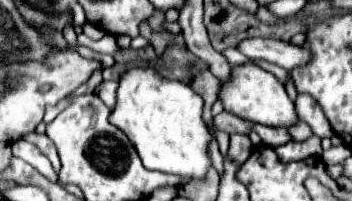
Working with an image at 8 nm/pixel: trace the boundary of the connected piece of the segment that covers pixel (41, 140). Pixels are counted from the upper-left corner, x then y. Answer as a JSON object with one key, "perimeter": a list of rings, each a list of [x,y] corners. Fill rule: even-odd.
{"perimeter":[[[32,132],[32,134],[24,136],[24,140],[28,140],[28,142],[36,144],[36,146],[38,146],[38,150],[40,150],[40,152],[42,152],[50,162],[52,162],[54,170],[56,170],[56,172],[60,172],[60,158],[58,158],[58,154],[56,154],[54,144],[50,142],[50,138],[48,138],[46,134],[36,134],[36,132]]]}

